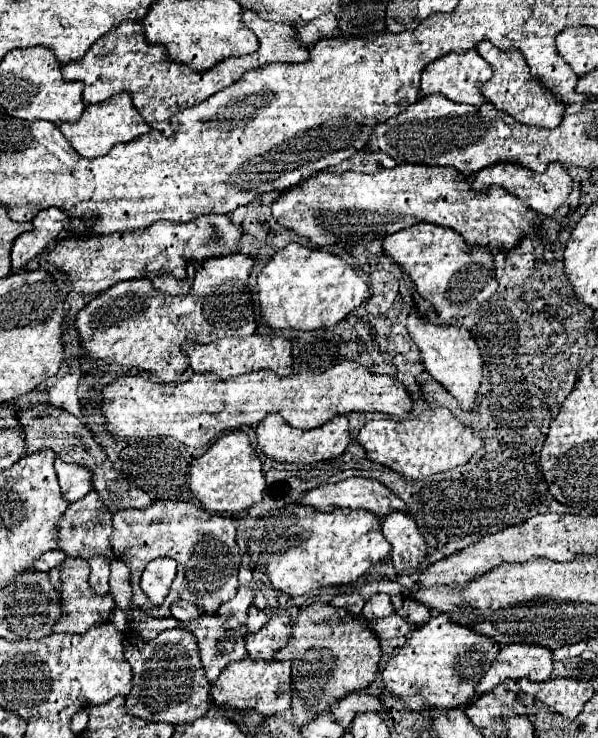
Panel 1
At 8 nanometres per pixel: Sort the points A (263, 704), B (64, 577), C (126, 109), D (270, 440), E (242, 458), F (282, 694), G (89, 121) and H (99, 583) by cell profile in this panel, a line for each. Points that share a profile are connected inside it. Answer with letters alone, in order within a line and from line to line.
A F
B
C G
D
E
H

